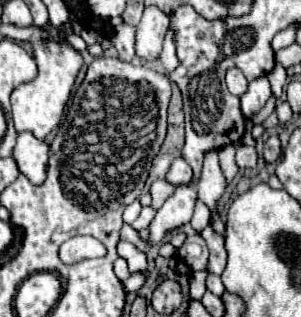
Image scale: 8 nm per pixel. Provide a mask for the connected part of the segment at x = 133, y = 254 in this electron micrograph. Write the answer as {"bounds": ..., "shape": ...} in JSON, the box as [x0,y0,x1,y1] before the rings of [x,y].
{"bounds":[117,240,147,274],"shape":[[[119,240],[119,244],[117,244],[117,254],[127,260],[131,274],[133,274],[133,272],[145,272],[145,270],[147,270],[147,258],[145,258],[145,254],[143,254],[135,244],[125,242],[125,240]]]}

